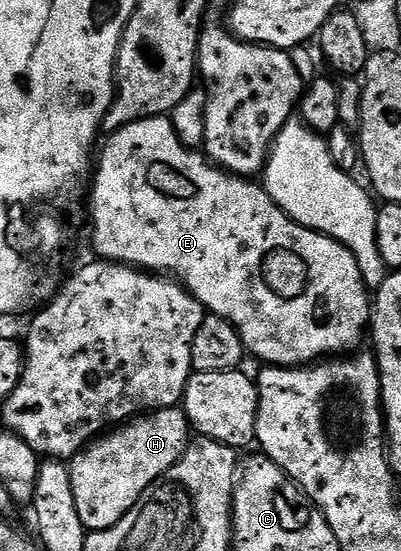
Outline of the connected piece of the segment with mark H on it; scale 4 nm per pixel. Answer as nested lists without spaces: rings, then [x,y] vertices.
[[[167,407],[112,430],[79,451],[69,463],[70,484],[88,532],[104,531],[117,523],[143,496],[145,489],[177,463],[191,442],[191,426],[182,408]]]

